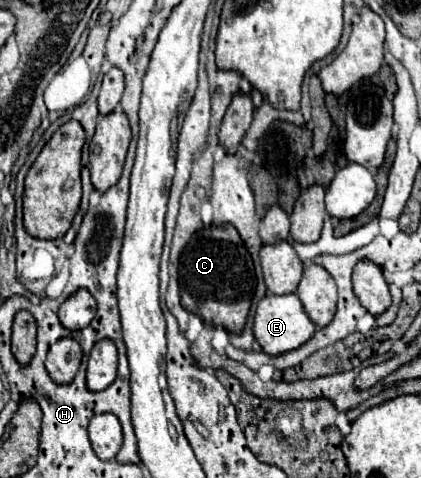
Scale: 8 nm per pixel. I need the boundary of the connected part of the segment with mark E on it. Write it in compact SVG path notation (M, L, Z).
M296 293L290 295L266 295L256 309L254 317L254 337L266 355L282 355L284 351L294 351L302 347L316 333L316 325L308 319Z

